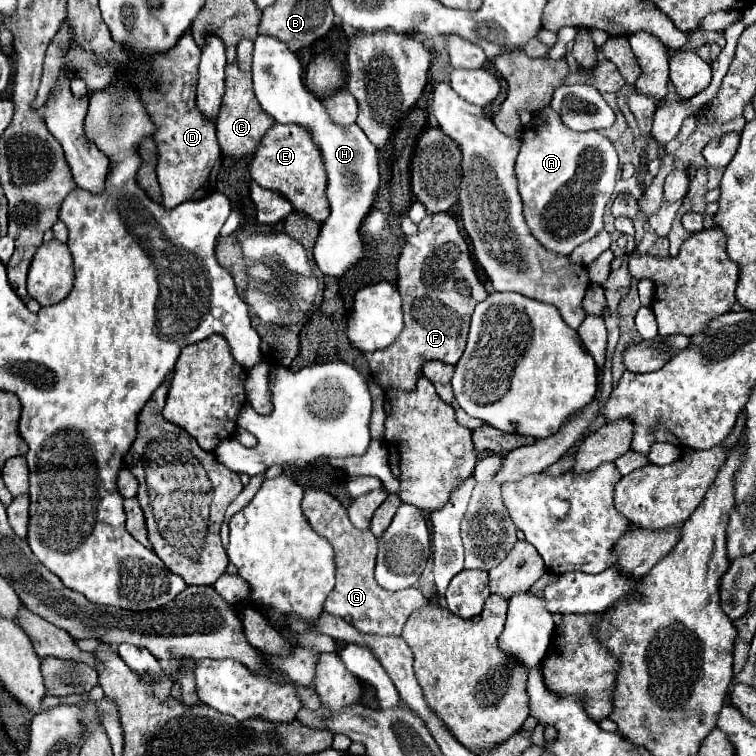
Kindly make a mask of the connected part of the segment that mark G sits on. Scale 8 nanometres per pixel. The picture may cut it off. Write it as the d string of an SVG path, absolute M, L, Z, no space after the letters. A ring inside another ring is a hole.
M306 490L302 498L302 512L310 526L326 538L336 554L336 586L328 594L324 602L324 612L340 618L350 618L354 626L364 634L378 636L400 636L410 614L428 604L428 598L420 588L406 588L398 592L388 592L374 580L374 562L376 562L376 538L374 534L356 530L350 520L346 508L342 504L322 492L322 490Z

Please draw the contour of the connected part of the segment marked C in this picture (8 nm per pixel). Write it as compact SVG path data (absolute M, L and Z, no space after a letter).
M234 64L226 66L226 94L224 94L224 104L220 110L220 116L216 120L216 134L218 134L218 144L224 156L230 156L234 160L240 160L256 150L260 144L262 136L266 130L274 124L274 118L264 114L260 110L260 104L256 102L254 90L252 90L252 76L250 72L240 72L240 68Z

